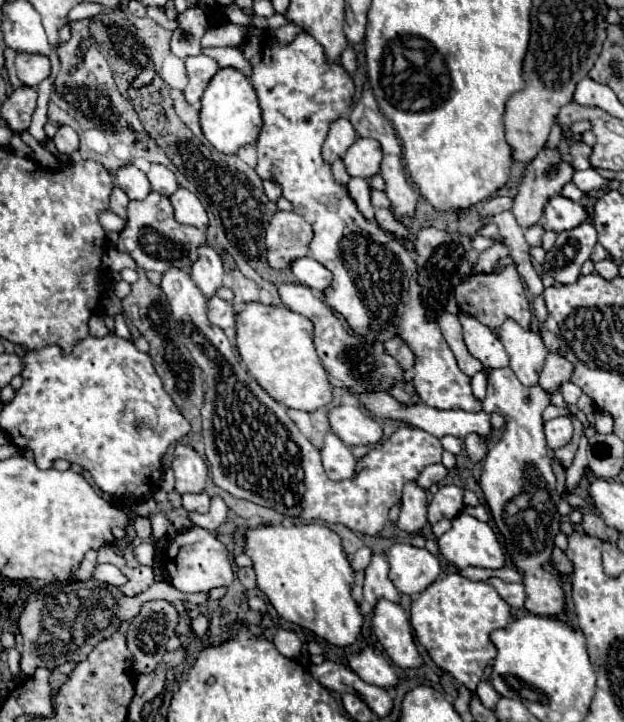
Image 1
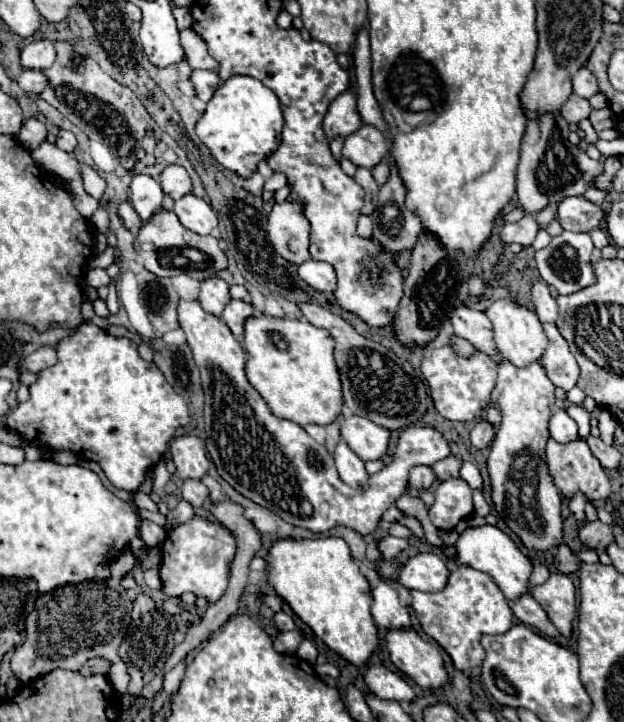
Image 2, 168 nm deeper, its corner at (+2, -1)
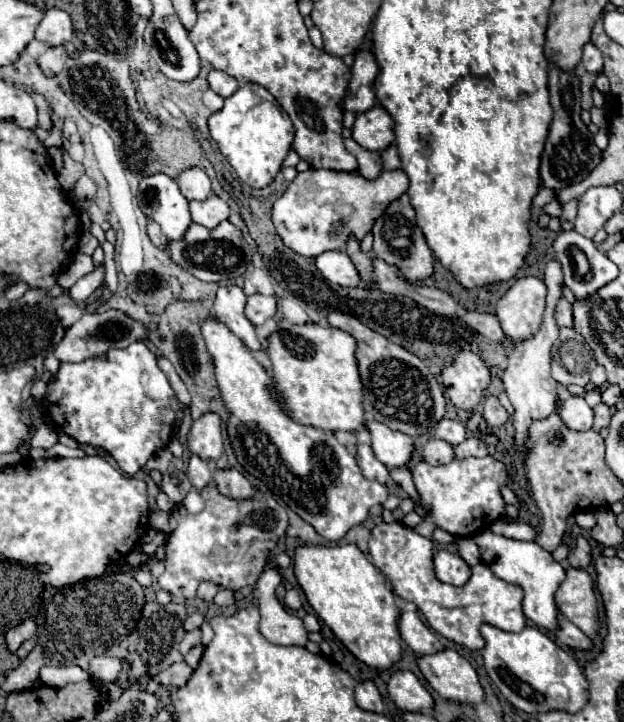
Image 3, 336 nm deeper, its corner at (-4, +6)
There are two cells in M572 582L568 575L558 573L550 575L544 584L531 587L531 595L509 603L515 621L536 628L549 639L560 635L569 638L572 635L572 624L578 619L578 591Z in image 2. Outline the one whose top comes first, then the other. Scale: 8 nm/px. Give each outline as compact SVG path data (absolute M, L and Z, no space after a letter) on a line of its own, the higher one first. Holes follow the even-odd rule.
M558 573L550 575L544 584L531 587L531 596L566 638L572 635L572 624L578 619L578 591L572 582L568 575Z
M533 596L522 597L517 602L509 603L509 606L511 606L517 623L525 624L528 627L532 626L549 639L555 639L561 635L560 631L554 627L546 611L536 602Z

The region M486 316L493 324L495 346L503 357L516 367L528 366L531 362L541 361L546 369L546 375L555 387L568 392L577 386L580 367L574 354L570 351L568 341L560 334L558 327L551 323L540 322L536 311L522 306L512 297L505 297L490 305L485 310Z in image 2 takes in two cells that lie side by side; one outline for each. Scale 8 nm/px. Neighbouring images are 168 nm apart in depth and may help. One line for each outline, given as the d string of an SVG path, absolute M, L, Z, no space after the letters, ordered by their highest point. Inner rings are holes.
M507 296L495 300L485 313L493 324L495 346L498 347L503 359L512 362L516 367L524 367L531 362L541 361L548 340L543 330L543 322L540 322L534 309L522 306L517 300Z
M543 323L547 336L547 347L542 355L541 364L546 369L546 375L555 387L568 392L577 386L580 367L574 354L570 351L568 341L560 334L558 327L551 323Z

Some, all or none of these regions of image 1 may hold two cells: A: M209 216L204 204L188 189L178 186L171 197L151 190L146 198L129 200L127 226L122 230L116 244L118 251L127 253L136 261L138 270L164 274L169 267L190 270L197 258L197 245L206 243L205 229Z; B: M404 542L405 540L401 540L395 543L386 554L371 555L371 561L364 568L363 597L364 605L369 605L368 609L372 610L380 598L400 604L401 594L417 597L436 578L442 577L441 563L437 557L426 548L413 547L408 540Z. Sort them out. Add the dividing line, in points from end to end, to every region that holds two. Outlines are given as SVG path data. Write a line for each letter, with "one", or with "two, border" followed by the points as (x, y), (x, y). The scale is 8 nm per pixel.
A: two, border (169, 197), (173, 216), (177, 220), (204, 230)
B: two, border (385, 554), (384, 557), (388, 563), (388, 578), (401, 593)

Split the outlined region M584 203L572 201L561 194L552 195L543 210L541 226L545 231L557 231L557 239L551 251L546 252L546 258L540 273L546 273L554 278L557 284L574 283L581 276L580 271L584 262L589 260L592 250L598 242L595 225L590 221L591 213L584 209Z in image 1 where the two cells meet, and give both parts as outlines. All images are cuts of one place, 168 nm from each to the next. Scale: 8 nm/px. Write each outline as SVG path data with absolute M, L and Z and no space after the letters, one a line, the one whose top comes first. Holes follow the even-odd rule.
M561 194L552 195L543 210L541 226L545 231L566 231L574 229L581 222L590 220L591 213L584 209L584 203L572 201Z
M590 220L580 225L558 233L551 251L546 252L546 258L540 273L546 273L554 278L557 284L574 283L581 276L584 262L589 260L592 250L598 242L595 225Z

